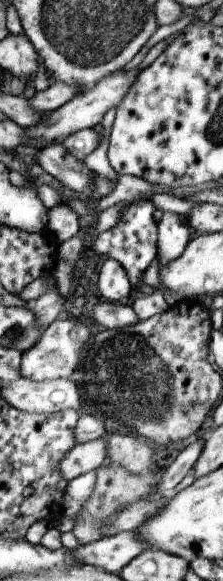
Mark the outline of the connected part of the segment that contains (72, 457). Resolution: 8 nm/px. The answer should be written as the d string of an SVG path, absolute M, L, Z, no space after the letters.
M101 436L71 447L60 460L58 469L62 477L69 482L82 474L94 471L103 462L105 456L104 439Z

